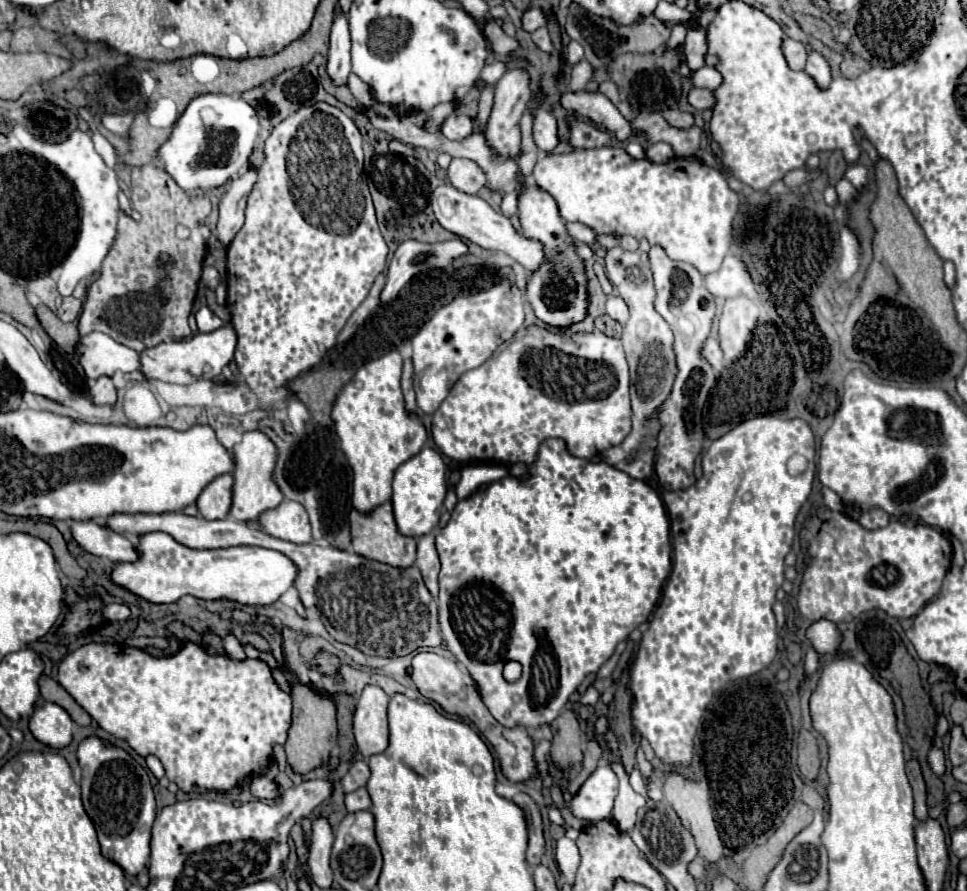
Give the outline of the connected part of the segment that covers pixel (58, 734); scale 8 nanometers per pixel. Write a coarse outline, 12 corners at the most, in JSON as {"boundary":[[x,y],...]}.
{"boundary":[[39,700],[31,734],[49,748],[71,742],[73,720],[57,704]]}

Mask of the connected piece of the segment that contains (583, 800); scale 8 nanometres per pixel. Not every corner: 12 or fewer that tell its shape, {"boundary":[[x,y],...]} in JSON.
{"boundary":[[601,764],[573,794],[573,816],[611,816],[617,776]]}

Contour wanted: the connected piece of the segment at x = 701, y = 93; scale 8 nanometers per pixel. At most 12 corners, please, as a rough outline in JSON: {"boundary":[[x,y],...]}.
{"boundary":[[691,88],[687,102],[695,110],[715,104],[713,92]]}

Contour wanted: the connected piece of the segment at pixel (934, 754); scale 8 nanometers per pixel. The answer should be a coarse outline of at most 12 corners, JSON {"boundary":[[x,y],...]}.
{"boundary":[[931,748],[927,754],[931,770],[937,776],[945,772],[943,750]]}

